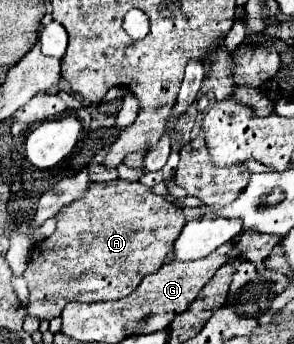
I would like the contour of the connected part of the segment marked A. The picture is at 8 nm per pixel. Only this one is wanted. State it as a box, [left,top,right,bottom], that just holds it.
[24,179,186,321]

